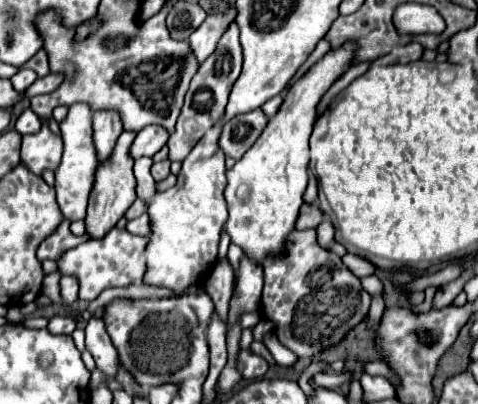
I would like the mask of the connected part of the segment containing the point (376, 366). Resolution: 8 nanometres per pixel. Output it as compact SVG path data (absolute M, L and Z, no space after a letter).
M369 361L364 364L364 371L370 375L381 375L387 377L387 379L389 379L393 384L399 382L399 378L393 373L393 371L391 371L385 363L380 361Z

